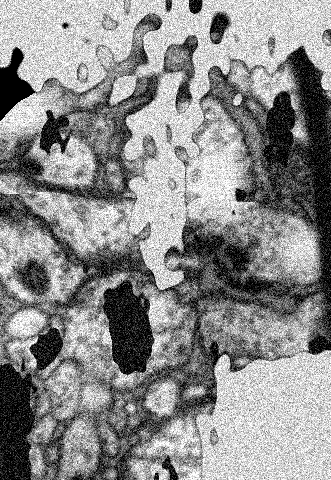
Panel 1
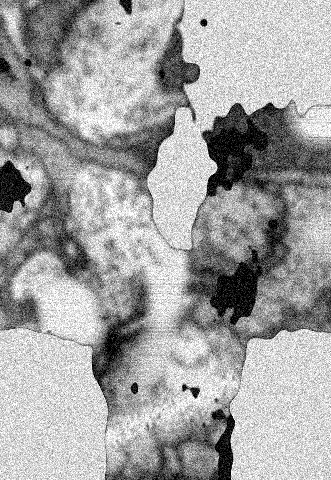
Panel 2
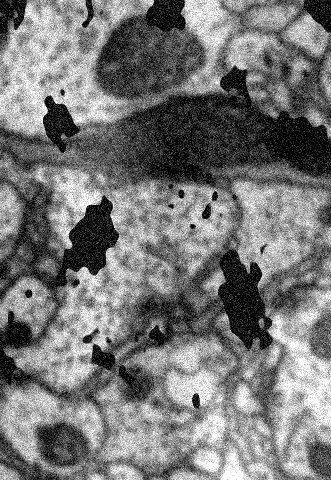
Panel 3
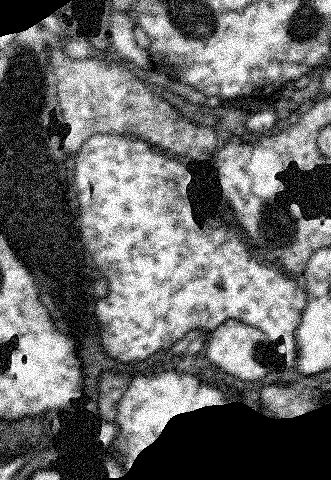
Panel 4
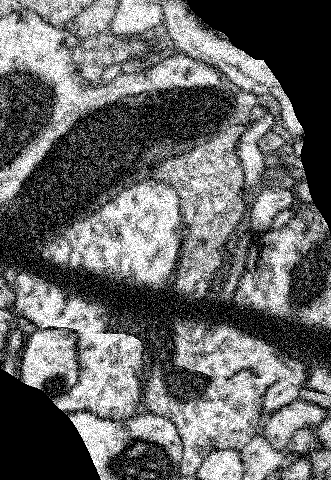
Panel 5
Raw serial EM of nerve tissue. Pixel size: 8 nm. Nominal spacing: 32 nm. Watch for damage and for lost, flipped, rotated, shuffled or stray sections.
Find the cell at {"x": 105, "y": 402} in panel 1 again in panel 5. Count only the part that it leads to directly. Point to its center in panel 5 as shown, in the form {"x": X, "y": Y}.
{"x": 282, "y": 392}

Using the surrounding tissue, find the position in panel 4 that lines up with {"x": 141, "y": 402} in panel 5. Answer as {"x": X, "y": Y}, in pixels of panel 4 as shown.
{"x": 296, "y": 279}

